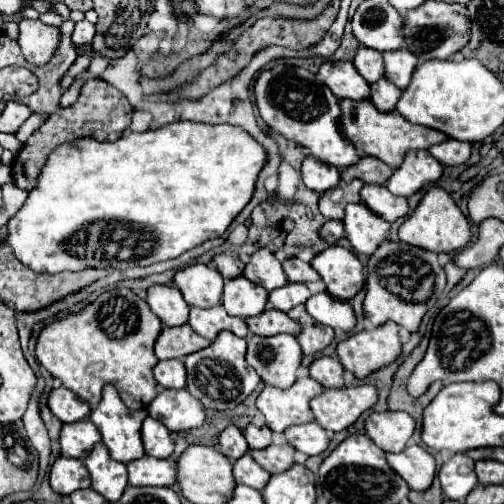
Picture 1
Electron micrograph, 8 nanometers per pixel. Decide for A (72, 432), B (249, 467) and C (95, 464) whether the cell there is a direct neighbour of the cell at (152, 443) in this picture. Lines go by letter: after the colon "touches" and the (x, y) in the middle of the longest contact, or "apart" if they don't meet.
A: apart
B: apart
C: apart

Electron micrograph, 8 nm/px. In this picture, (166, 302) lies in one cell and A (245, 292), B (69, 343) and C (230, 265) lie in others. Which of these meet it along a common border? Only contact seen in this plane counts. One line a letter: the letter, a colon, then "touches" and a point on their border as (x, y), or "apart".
A: apart
B: touches (153, 312)
C: apart

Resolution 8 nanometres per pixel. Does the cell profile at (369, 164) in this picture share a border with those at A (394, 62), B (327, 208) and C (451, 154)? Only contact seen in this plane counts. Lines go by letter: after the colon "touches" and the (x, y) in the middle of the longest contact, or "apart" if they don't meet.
A: apart
B: touches (353, 179)
C: apart

